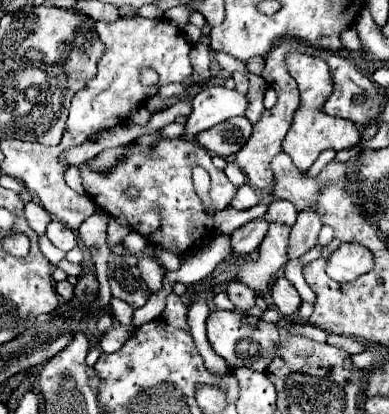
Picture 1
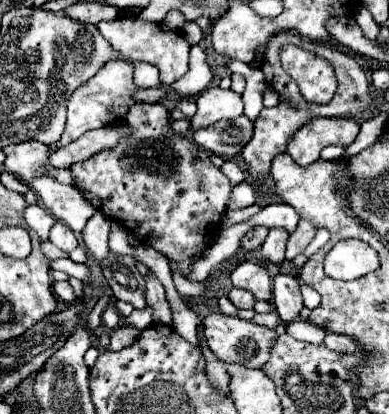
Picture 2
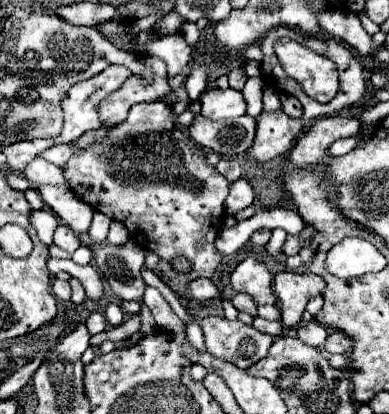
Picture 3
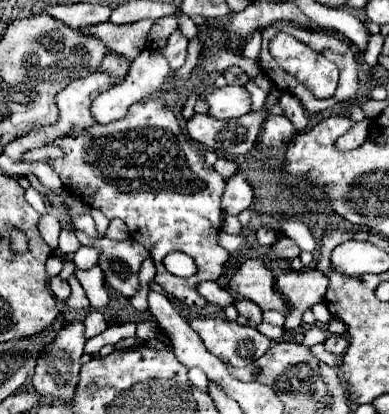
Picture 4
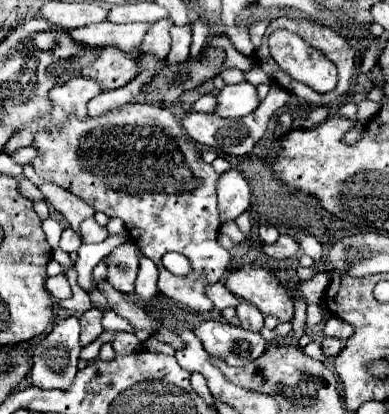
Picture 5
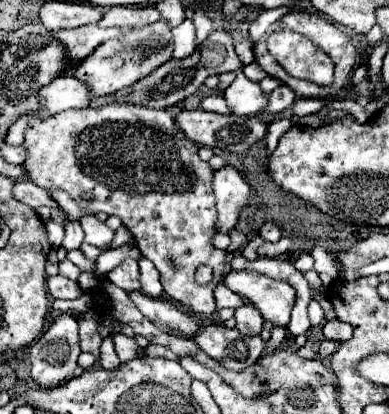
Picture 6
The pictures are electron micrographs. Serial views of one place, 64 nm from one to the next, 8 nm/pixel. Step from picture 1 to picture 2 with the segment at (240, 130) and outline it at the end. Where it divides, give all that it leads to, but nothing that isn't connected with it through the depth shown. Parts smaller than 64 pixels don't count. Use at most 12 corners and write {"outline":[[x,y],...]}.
{"outline":[[246,116],[222,120],[192,140],[222,158],[234,158],[252,138]]}

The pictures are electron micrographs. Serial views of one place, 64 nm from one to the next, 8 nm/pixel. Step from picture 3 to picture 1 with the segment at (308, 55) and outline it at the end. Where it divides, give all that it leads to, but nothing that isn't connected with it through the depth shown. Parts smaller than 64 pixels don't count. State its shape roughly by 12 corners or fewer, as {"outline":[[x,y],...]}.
{"outline":[[288,54],[300,106],[282,146],[304,172],[330,148],[360,140],[350,120],[326,116],[328,64]]}

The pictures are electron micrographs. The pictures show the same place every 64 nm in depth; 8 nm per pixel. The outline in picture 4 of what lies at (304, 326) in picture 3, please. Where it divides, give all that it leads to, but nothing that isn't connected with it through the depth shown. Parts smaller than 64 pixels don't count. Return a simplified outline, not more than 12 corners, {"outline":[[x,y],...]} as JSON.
{"outline":[[320,326],[304,332],[304,346],[324,344],[326,332]]}

